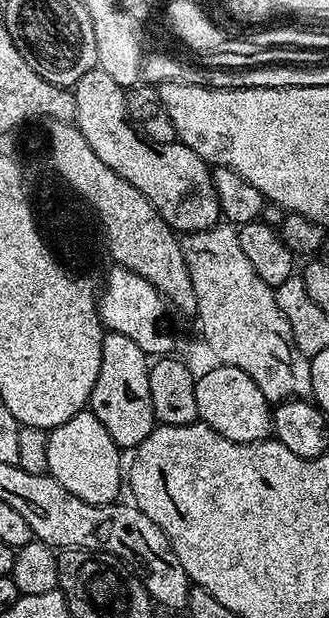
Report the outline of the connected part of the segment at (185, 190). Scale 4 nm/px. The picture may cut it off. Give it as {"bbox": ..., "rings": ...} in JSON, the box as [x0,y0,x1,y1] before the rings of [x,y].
{"bbox":[71,66,222,234],"rings":[[[100,66],[87,70],[87,74],[83,74],[83,78],[79,78],[79,82],[73,85],[71,91],[75,98],[73,120],[77,129],[83,134],[83,138],[87,138],[91,150],[95,150],[97,157],[110,170],[115,170],[115,174],[119,174],[119,178],[127,178],[127,182],[131,182],[131,186],[135,186],[135,190],[139,190],[139,194],[143,194],[143,198],[147,198],[147,202],[151,202],[151,206],[155,206],[155,210],[161,215],[163,222],[167,222],[169,228],[178,234],[206,232],[208,228],[213,227],[222,219],[210,165],[206,164],[203,158],[199,158],[199,154],[195,154],[195,150],[191,150],[180,142],[155,144],[152,140],[146,140],[133,127],[125,105],[125,89],[119,82],[115,82],[115,78],[111,78],[111,74],[107,74]]]}

